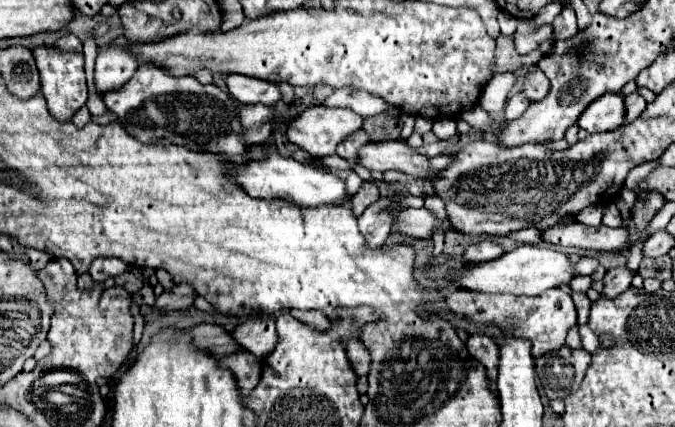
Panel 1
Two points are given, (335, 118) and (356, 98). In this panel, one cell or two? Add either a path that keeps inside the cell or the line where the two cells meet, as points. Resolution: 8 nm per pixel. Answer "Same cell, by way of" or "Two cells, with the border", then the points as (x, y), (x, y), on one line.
Two cells, with the border (323, 104), (327, 108), (352, 109), (354, 113), (357, 113), (364, 119)

